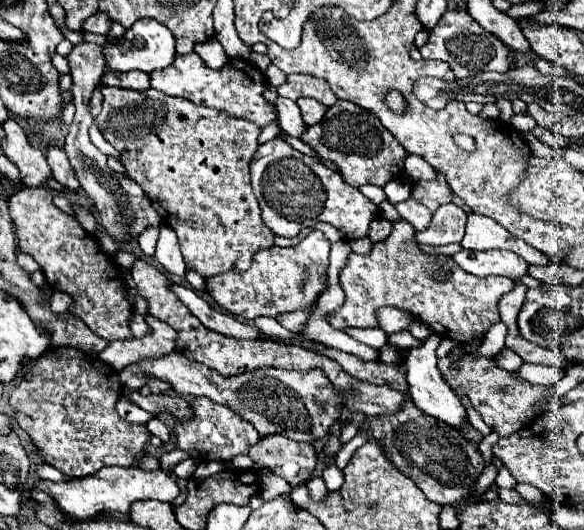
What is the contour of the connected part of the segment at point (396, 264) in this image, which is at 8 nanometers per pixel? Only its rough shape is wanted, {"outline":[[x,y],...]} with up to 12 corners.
{"outline":[[406,220],[340,272],[328,322],[378,326],[412,312],[462,346],[500,322],[504,276],[424,254]]}

